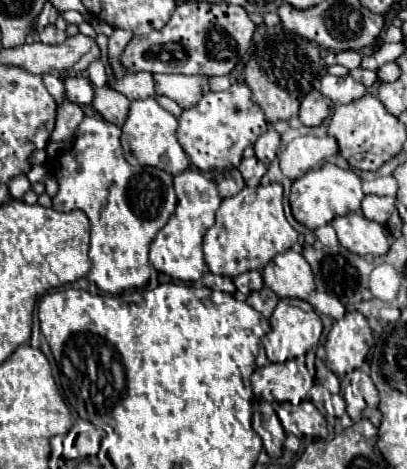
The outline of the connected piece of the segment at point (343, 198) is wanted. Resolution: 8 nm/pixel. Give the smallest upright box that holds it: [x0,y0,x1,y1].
[289,164,365,230]

